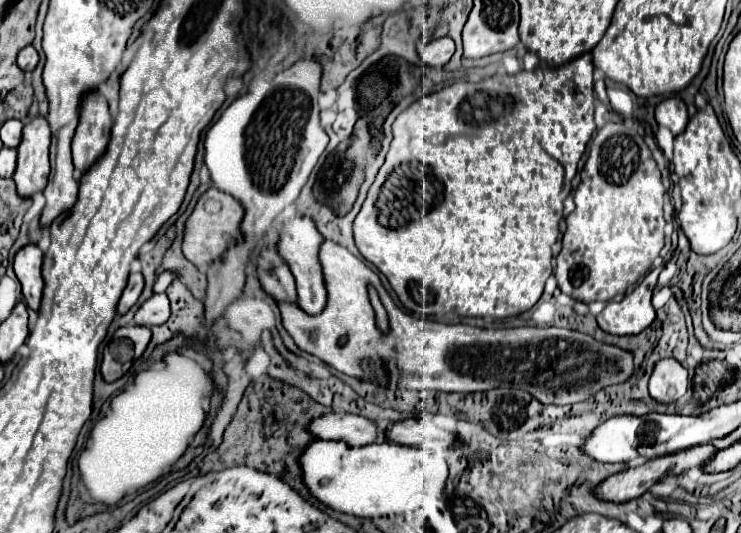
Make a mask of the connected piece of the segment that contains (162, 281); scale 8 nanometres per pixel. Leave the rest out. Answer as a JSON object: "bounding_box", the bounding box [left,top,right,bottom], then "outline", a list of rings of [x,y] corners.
{"bounding_box":[153,271,177,293],"outline":[[[165,271],[165,273],[161,273],[159,277],[157,277],[157,281],[155,281],[155,285],[153,285],[153,293],[163,293],[169,285],[171,285],[171,281],[173,279],[177,279],[173,273],[169,273],[169,271]]]}

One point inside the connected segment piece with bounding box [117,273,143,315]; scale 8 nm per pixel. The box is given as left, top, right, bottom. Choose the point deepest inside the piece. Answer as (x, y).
(131, 293)

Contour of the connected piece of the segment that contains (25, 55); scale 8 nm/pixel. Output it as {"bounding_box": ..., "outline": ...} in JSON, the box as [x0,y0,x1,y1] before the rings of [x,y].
{"bounding_box":[17,45,39,71],"outline":[[[31,45],[25,47],[25,49],[21,49],[19,55],[17,55],[17,65],[23,71],[33,71],[35,65],[37,65],[37,61],[39,61],[39,55],[37,55],[35,47],[31,47]]]}

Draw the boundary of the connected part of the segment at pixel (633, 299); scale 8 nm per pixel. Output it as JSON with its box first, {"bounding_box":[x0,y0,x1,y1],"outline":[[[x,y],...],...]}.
{"bounding_box":[597,267,659,335],"outline":[[[659,267],[653,269],[633,293],[623,297],[623,301],[609,301],[597,315],[599,327],[611,335],[639,335],[643,329],[647,329],[655,319],[651,293],[655,289],[659,271]]]}

